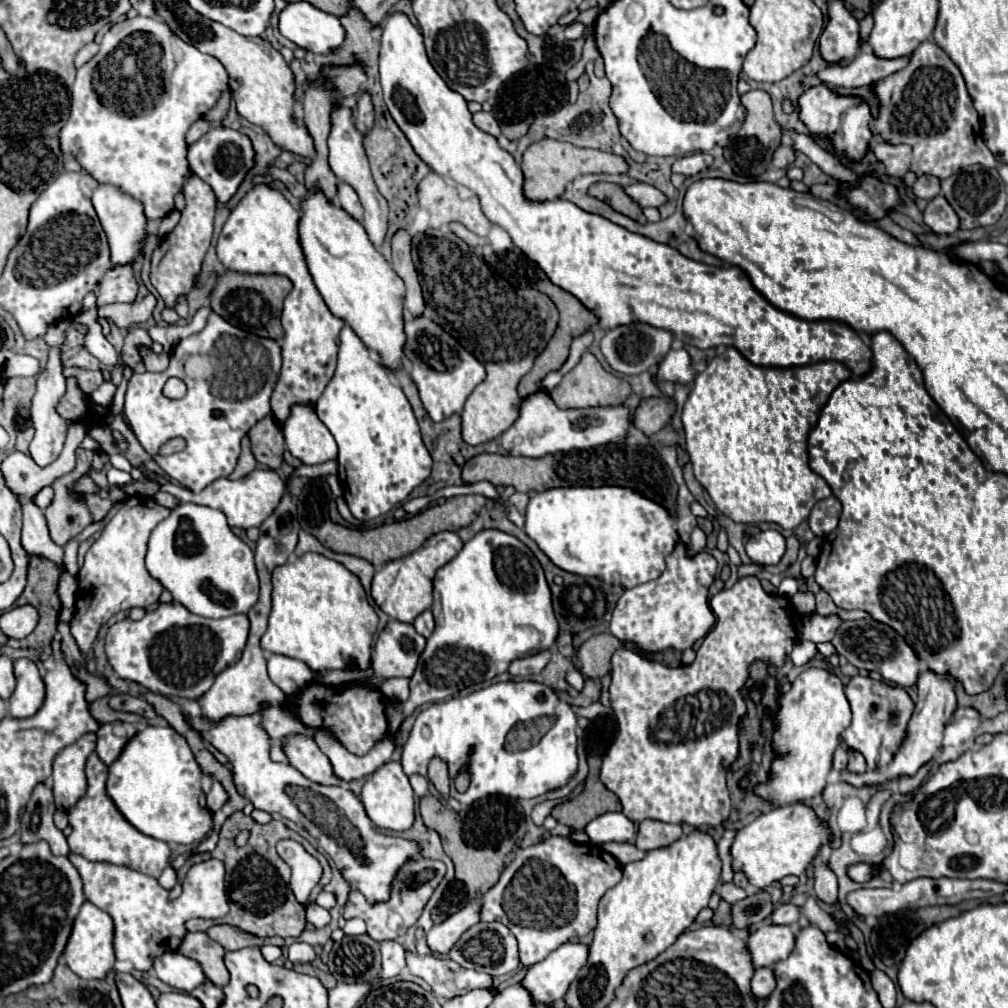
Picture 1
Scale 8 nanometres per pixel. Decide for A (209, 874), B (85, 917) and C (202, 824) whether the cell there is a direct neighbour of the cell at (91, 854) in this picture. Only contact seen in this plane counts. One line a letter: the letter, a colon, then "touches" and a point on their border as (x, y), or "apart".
A: touches (114, 864)
B: apart
C: touches (125, 817)

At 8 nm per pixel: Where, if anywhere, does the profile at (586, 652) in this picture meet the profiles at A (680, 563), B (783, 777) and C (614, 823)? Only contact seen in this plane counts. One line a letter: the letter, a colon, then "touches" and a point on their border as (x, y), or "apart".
A: touches (617, 638)
B: apart
C: apart

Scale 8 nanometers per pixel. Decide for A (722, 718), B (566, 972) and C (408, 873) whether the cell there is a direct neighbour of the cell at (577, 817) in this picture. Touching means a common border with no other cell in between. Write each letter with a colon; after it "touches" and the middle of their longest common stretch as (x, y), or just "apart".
A: touches (607, 787)
B: apart
C: apart

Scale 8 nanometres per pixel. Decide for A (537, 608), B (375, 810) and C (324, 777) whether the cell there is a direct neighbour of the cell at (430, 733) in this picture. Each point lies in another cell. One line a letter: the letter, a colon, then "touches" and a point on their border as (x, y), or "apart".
A: touches (440, 700)
B: touches (403, 768)
C: apart

